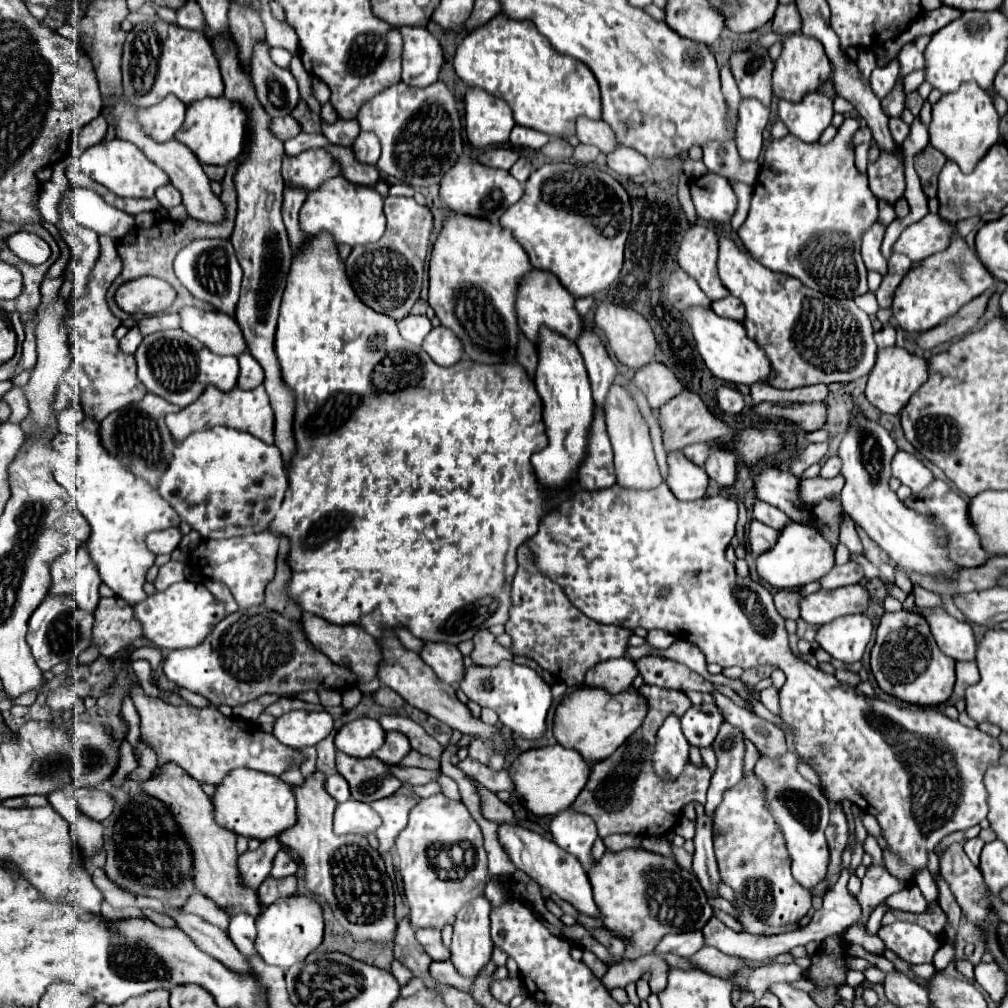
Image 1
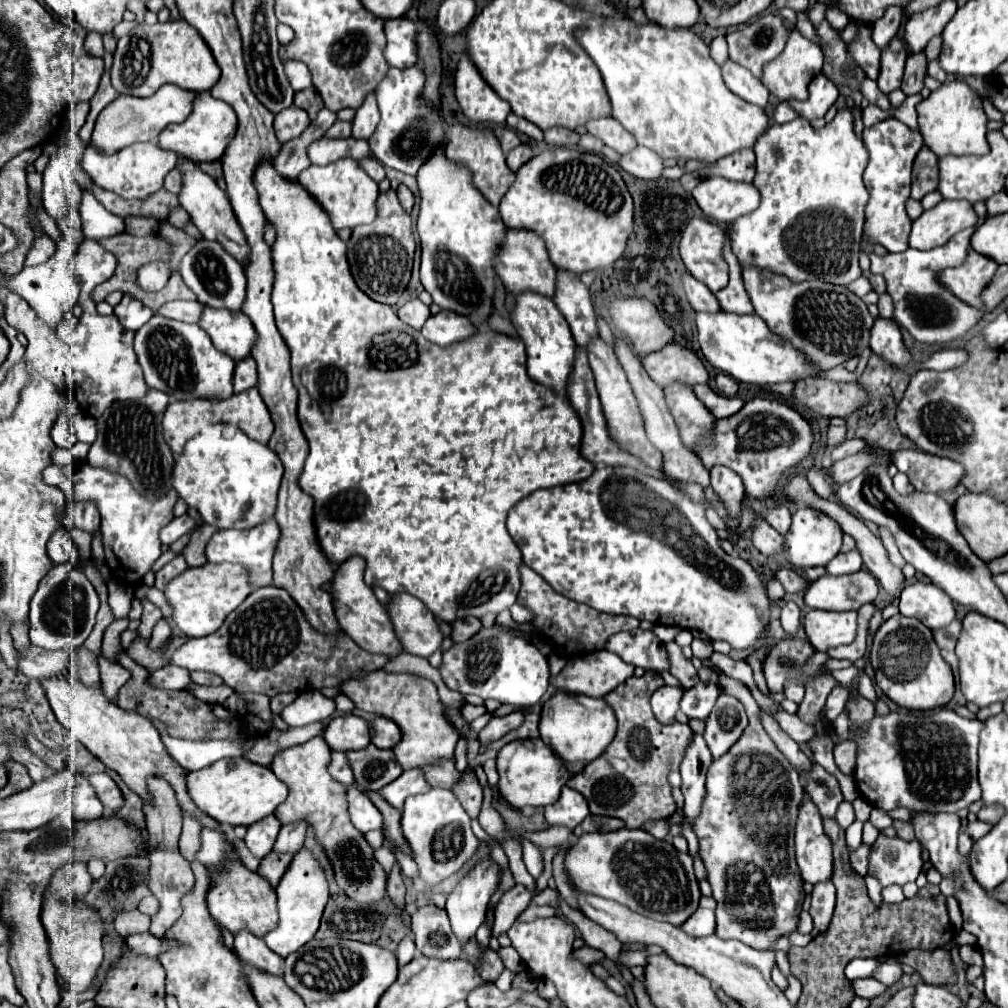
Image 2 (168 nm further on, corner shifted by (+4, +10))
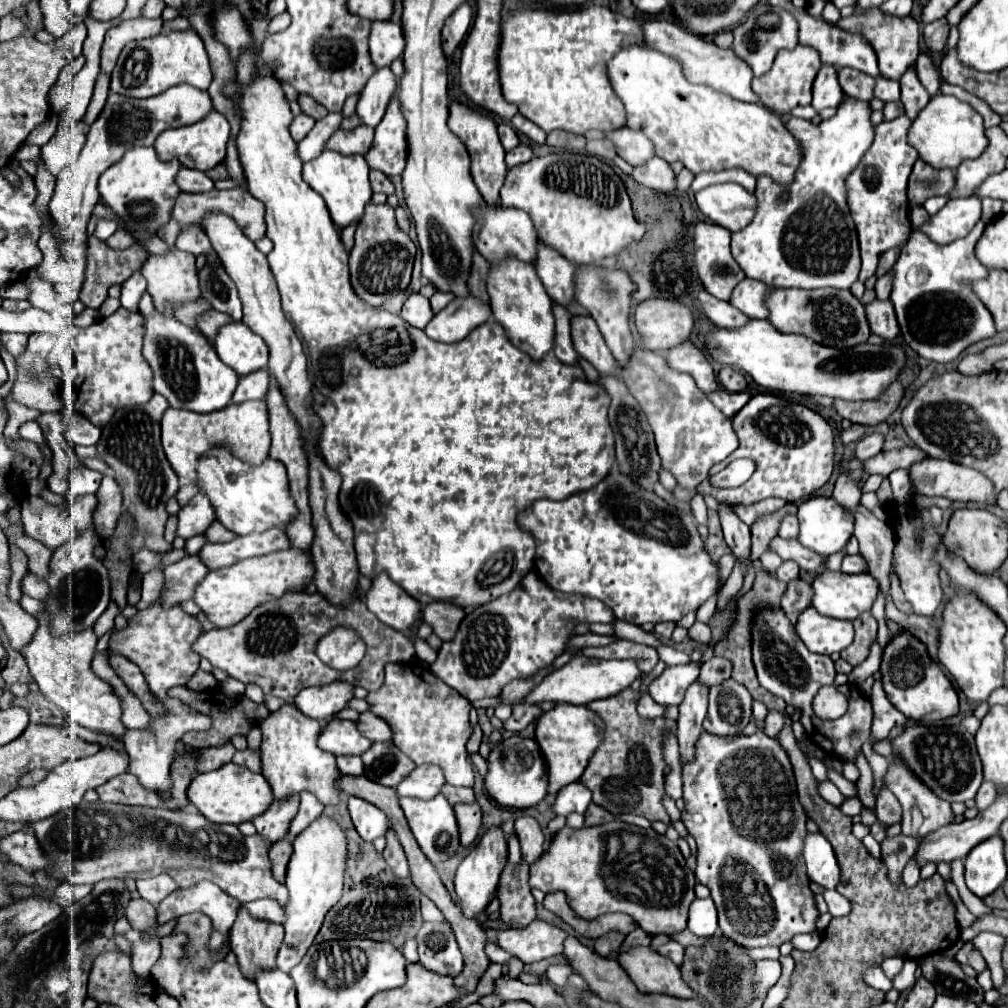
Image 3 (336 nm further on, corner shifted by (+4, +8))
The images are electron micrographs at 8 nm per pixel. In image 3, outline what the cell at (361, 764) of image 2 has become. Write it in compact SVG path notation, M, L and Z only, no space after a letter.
M374 742L368 752L362 754L362 762L366 778L382 786L396 786L414 770L414 762L392 742Z

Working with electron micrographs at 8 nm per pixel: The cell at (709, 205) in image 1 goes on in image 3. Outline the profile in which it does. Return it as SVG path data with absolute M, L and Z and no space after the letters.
M714 184L696 192L696 204L714 224L736 232L752 222L758 200L740 184Z

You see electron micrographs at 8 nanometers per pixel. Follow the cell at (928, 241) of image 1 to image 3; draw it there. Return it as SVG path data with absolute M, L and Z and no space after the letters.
M972 196L966 200L954 200L950 198L948 204L926 224L922 224L918 230L926 234L936 244L950 244L962 236L966 236L974 224L980 220L980 198Z

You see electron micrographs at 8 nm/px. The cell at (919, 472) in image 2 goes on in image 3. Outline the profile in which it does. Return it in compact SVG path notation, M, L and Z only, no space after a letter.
M924 458L916 464L910 466L910 480L912 486L916 488L918 494L926 496L944 496L948 500L958 500L958 502L980 502L992 506L996 502L994 488L986 476L982 476L978 470L950 462L950 460L940 460L940 458Z

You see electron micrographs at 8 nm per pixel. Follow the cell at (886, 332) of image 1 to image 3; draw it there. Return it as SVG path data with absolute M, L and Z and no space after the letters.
M888 274L878 278L878 282L876 282L876 296L880 300L886 300L890 296L890 276Z

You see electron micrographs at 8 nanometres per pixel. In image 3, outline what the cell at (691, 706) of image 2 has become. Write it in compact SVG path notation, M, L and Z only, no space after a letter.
M714 656L714 658L710 658L710 660L706 660L706 662L702 664L698 682L700 682L702 686L706 686L706 688L718 686L718 684L722 684L724 680L730 678L730 670L732 670L732 668L730 668L730 662L726 662L724 658Z

